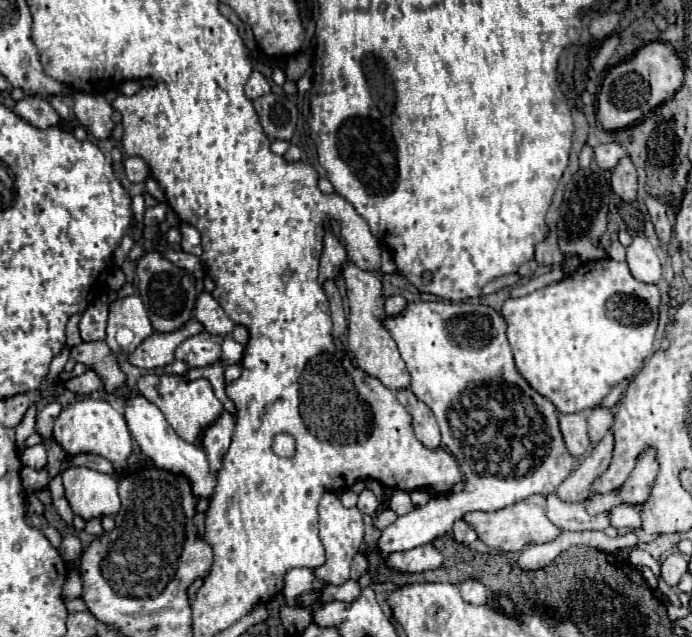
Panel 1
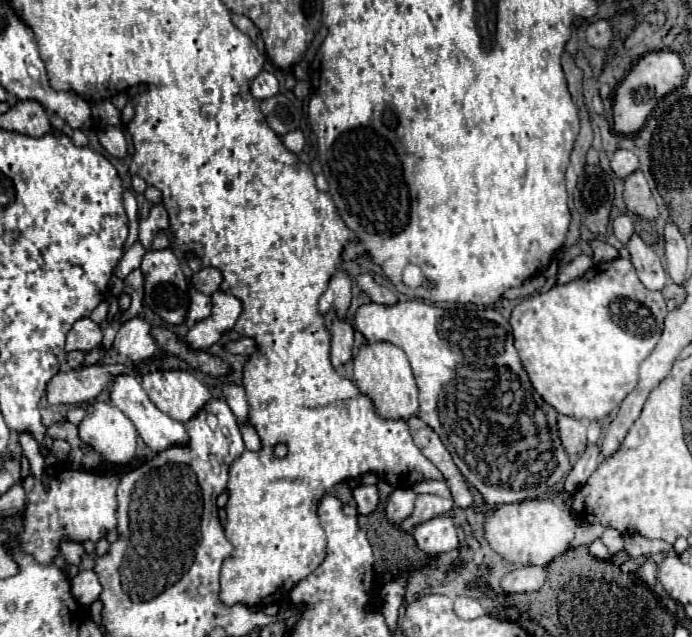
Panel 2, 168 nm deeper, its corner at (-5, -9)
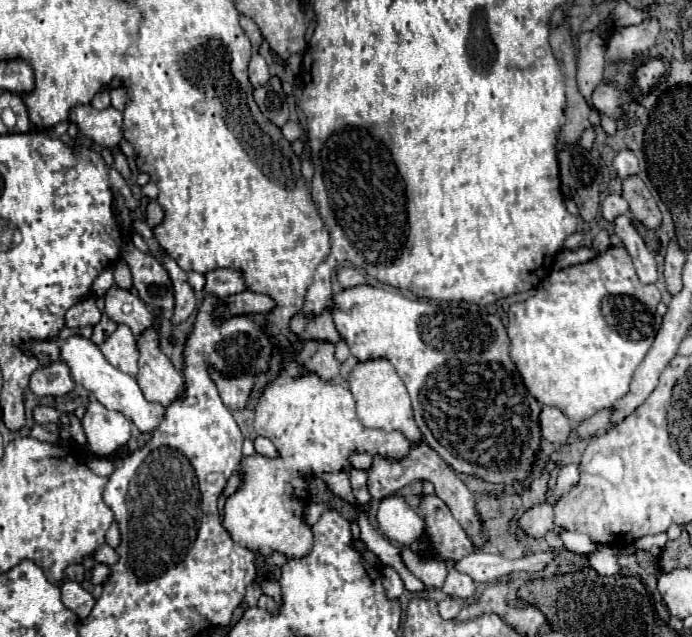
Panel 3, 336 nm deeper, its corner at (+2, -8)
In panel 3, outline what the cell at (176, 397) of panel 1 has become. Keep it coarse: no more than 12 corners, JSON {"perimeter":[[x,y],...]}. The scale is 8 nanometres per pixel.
{"perimeter":[[157,325],[137,339],[137,383],[163,407],[185,393],[181,371],[161,353]]}

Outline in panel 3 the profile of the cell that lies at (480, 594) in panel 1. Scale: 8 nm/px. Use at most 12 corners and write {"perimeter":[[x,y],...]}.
{"perimeter":[[447,597],[439,603],[443,619],[455,619],[463,603]]}

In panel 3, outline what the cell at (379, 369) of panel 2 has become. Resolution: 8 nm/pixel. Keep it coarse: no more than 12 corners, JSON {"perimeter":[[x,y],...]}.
{"perimeter":[[389,359],[359,361],[349,389],[365,427],[421,441],[405,383]]}

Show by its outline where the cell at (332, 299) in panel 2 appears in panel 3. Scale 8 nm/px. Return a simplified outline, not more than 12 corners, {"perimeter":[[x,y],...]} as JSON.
{"perimeter":[[333,305],[321,315],[297,313],[291,331],[303,341],[323,339],[337,343],[341,337],[333,325]]}

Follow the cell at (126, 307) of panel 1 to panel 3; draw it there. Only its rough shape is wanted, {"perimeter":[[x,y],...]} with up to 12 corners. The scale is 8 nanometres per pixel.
{"perimeter":[[127,325],[101,345],[105,359],[137,375],[137,339]]}

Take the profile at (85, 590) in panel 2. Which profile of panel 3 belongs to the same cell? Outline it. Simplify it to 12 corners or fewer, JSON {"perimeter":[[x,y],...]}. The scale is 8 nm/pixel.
{"perimeter":[[97,563],[91,583],[101,585],[109,577],[109,567]]}

